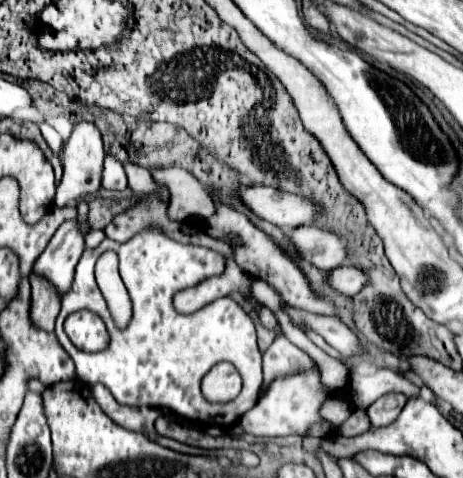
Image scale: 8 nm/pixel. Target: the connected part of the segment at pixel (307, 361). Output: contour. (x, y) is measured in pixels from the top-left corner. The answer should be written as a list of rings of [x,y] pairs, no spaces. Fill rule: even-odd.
[[[278,337],[266,349],[262,359],[264,359],[264,383],[266,383],[266,387],[278,377],[296,375],[296,373],[302,373],[302,371],[308,371],[314,367],[312,357],[284,337]]]

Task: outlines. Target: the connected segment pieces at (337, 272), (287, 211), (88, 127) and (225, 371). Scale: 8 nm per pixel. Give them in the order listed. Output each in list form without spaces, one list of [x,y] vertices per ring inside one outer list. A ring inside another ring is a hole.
[[[340,265],[328,273],[328,285],[336,293],[342,293],[346,297],[356,295],[360,291],[360,287],[364,287],[366,283],[368,283],[366,275],[350,265]]]
[[[246,185],[238,189],[236,197],[260,219],[278,225],[280,229],[294,229],[312,223],[318,207],[304,199],[282,191],[272,191],[264,185]]]
[[[78,123],[70,135],[70,139],[64,145],[62,151],[62,167],[64,167],[64,177],[62,183],[56,189],[54,205],[64,207],[68,201],[76,201],[88,193],[96,193],[102,187],[102,167],[104,167],[104,147],[102,147],[102,137],[96,125],[92,123]]]
[[[218,363],[204,375],[201,390],[207,401],[227,403],[238,396],[242,384],[242,377],[230,369],[230,363]]]

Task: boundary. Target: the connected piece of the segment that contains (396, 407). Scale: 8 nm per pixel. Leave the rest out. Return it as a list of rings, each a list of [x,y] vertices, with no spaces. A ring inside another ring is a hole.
[[[386,393],[380,399],[376,399],[368,409],[368,417],[374,427],[386,427],[398,419],[402,413],[402,407],[408,403],[408,397],[402,393]]]

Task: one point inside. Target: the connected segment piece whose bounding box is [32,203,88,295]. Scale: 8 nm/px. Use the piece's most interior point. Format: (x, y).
(56, 264)

